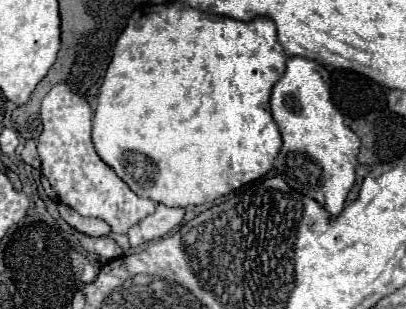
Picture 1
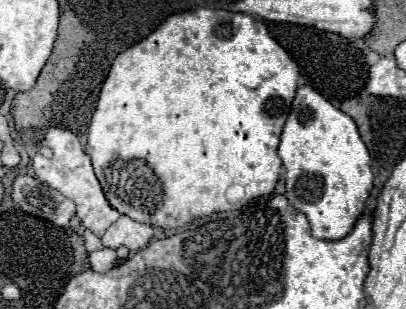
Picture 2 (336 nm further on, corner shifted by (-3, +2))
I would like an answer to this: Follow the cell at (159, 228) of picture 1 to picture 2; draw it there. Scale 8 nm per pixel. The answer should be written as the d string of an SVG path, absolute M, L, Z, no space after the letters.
M120 216L102 236L102 244L106 248L118 248L118 246L126 246L132 252L138 252L140 248L144 248L154 236L154 228L136 220L130 220L128 216Z

